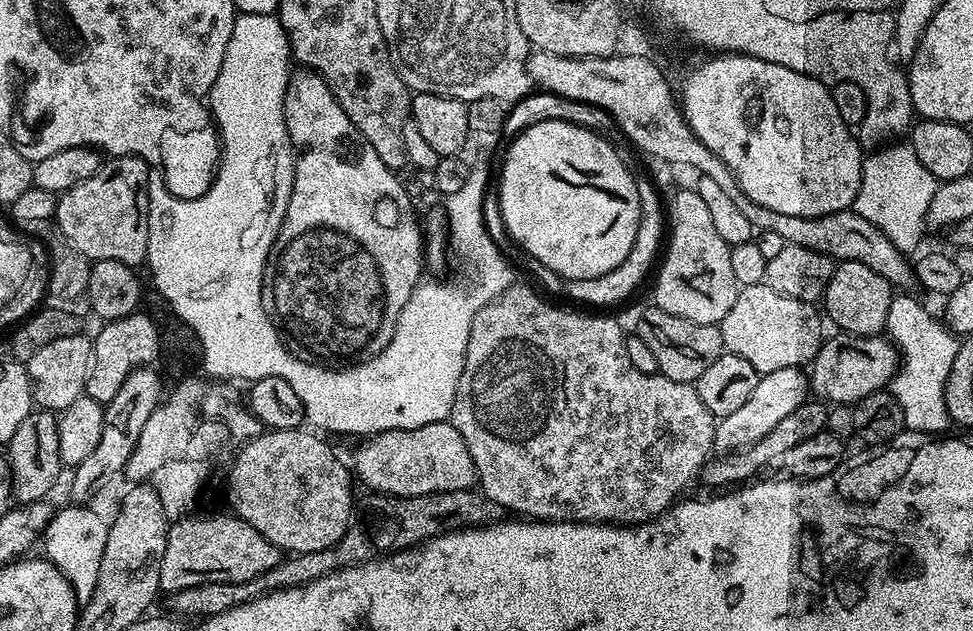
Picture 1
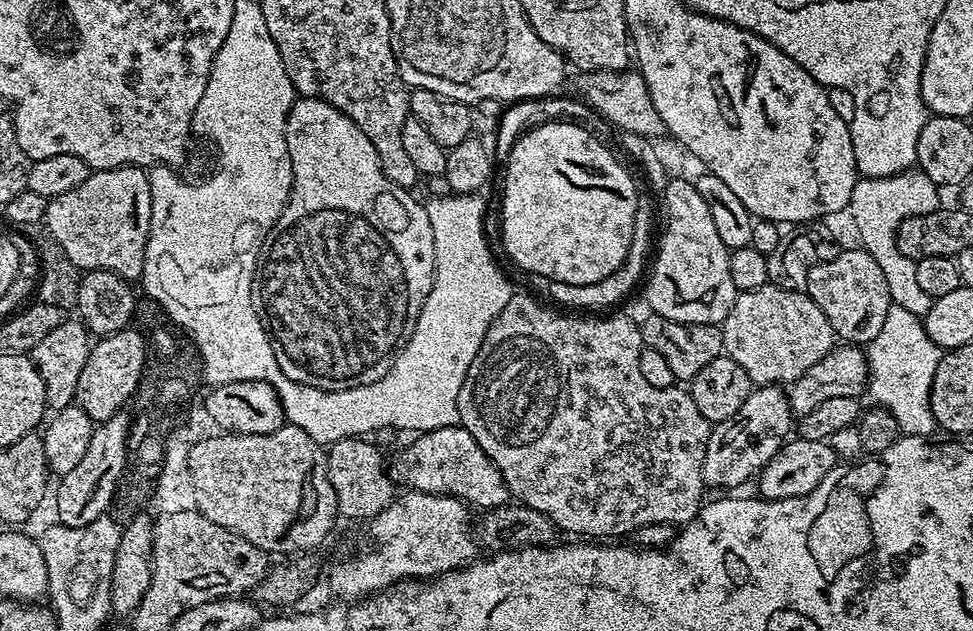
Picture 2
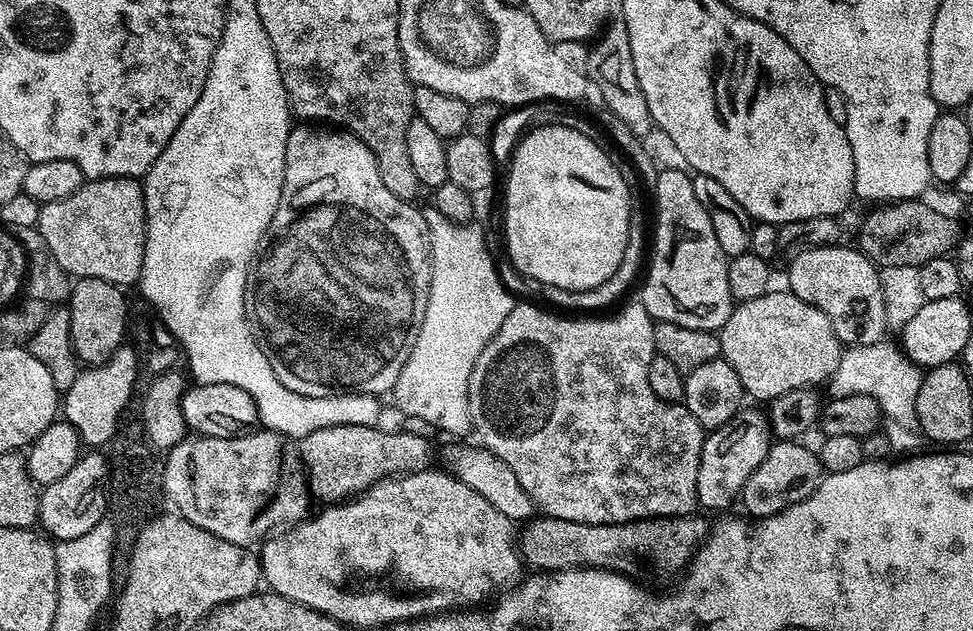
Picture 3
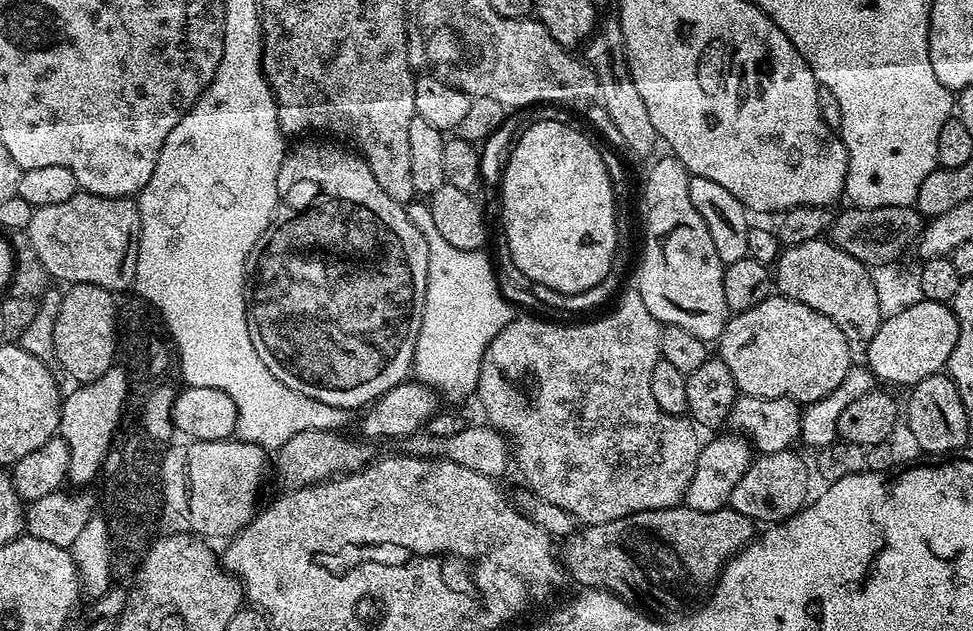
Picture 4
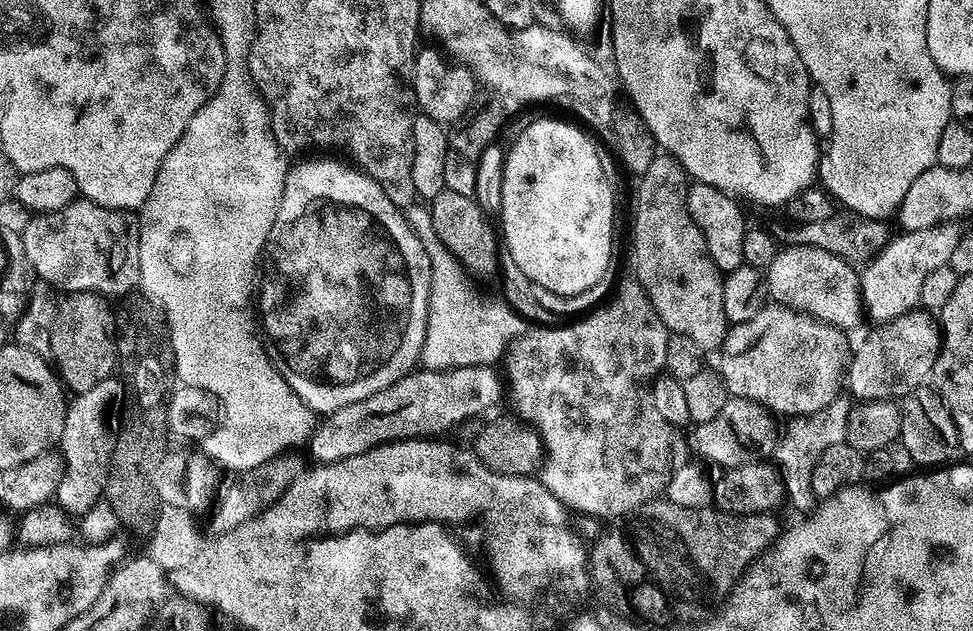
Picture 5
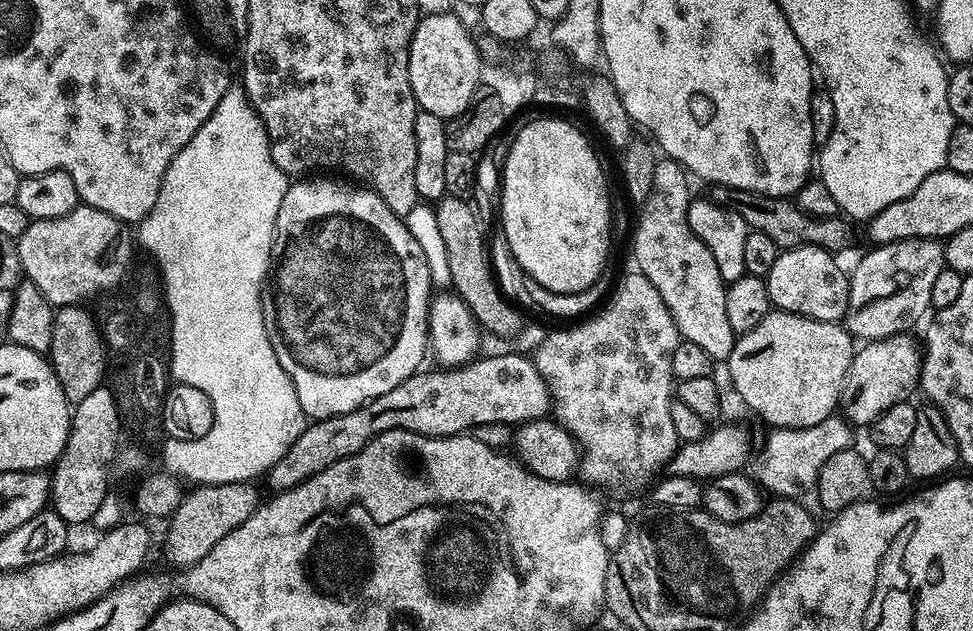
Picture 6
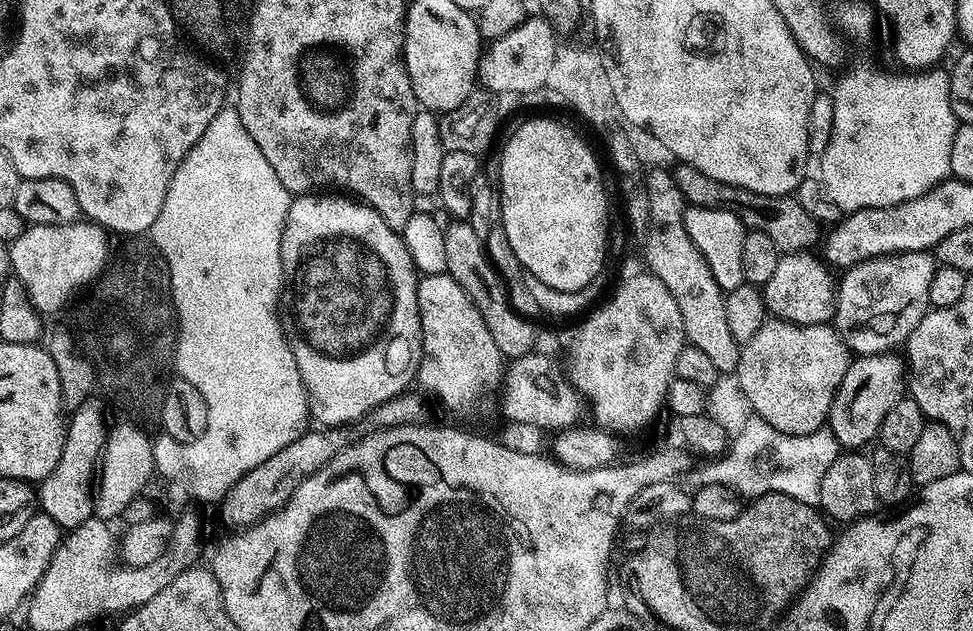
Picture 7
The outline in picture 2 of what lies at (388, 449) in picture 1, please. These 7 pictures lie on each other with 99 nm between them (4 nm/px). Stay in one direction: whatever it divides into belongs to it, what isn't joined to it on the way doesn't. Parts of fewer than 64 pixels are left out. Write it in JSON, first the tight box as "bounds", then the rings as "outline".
{"bounds":[390,425,510,510],"outline":[[[459,425],[439,427],[438,430],[421,433],[413,440],[415,441],[402,449],[393,460],[392,457],[390,460],[390,475],[401,489],[458,497],[471,507],[480,507],[480,510],[497,508],[509,503],[510,493],[501,472],[490,462],[489,456],[482,450],[478,442],[474,441],[474,436],[469,431]]]}

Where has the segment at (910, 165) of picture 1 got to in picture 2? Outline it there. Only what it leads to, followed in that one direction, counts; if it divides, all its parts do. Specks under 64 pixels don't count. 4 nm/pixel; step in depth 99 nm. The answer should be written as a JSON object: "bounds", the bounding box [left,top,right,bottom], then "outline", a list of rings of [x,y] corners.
{"bounds":[846,170,941,318],"outline":[[[919,170],[899,172],[886,178],[865,176],[857,179],[854,194],[850,194],[846,209],[847,215],[852,215],[852,224],[860,235],[859,243],[874,258],[874,262],[882,266],[882,274],[886,274],[886,286],[892,295],[893,304],[905,307],[911,314],[921,318],[930,310],[933,299],[918,287],[918,278],[914,278],[916,261],[898,250],[896,231],[902,222],[906,222],[906,218],[930,214],[941,207],[940,195],[941,189]]]}

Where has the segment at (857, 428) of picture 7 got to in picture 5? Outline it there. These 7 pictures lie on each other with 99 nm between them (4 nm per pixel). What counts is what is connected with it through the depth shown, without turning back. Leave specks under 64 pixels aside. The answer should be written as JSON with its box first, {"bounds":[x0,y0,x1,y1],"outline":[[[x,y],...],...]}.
{"bounds":[846,310,940,402],"outline":[[[913,310],[893,320],[877,323],[860,345],[855,345],[846,369],[846,388],[856,402],[896,400],[909,396],[931,377],[940,353],[940,325],[933,313]]]}

